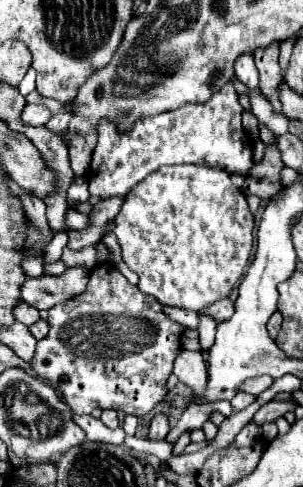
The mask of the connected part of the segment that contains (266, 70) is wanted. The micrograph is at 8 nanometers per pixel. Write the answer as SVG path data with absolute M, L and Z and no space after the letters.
M271 46L271 50L255 50L253 56L255 56L255 64L259 70L259 78L261 78L261 92L271 102L273 110L281 114L279 86L283 84L283 80L281 80L281 68L277 62L279 46Z

